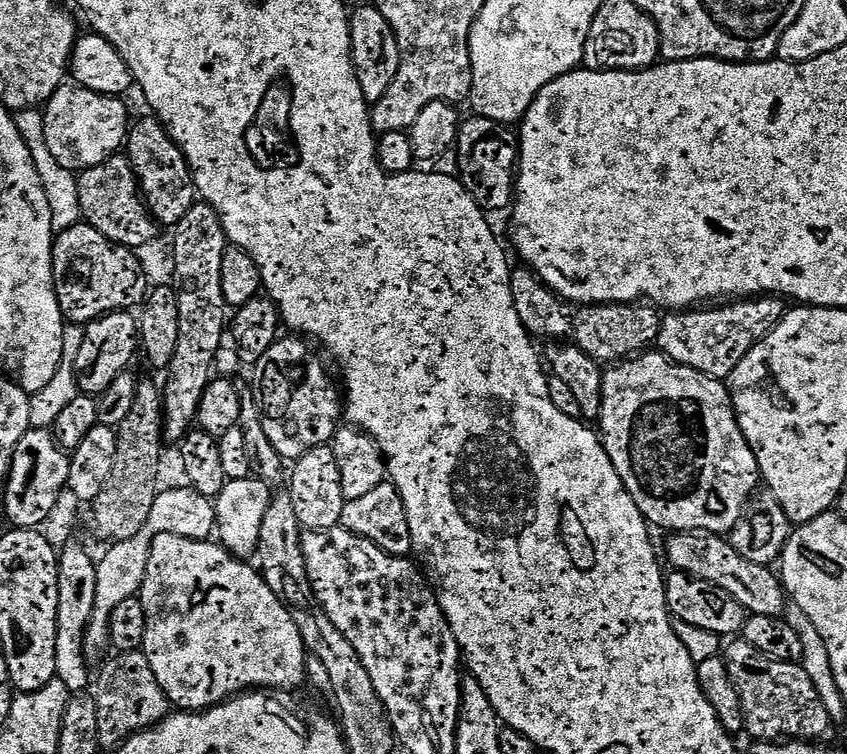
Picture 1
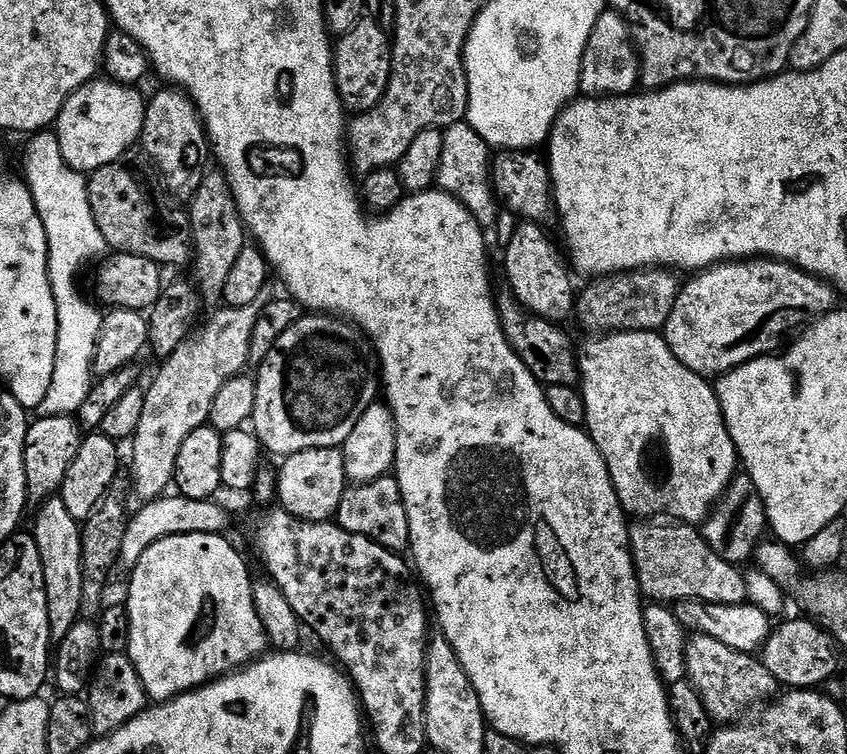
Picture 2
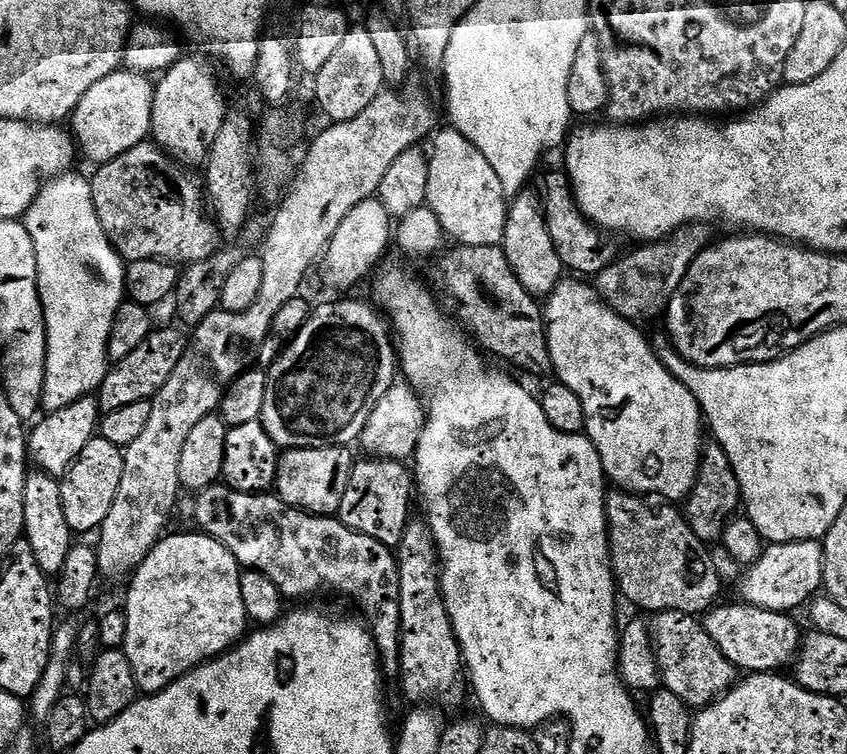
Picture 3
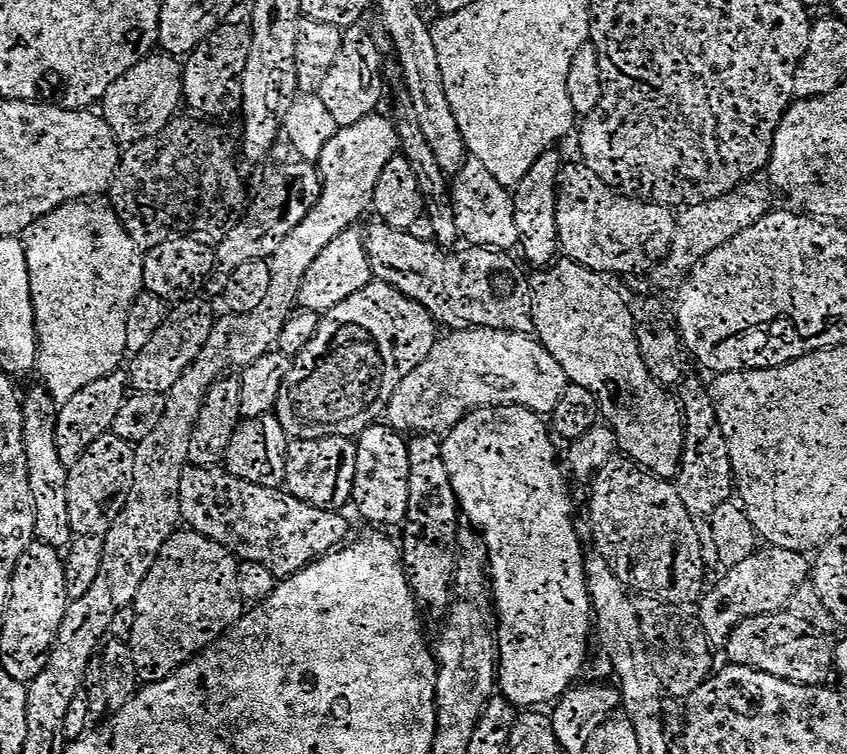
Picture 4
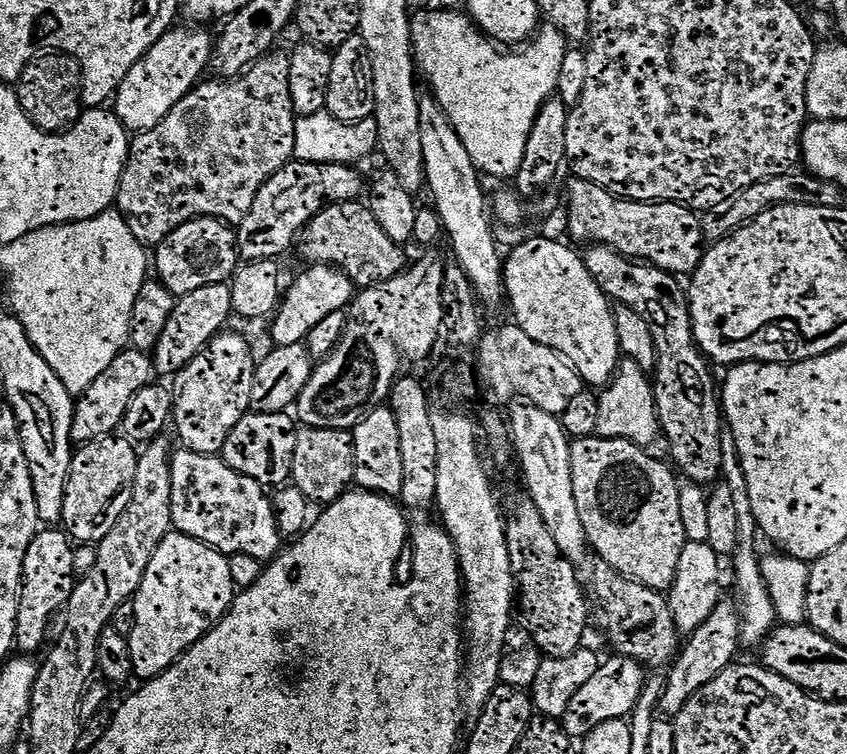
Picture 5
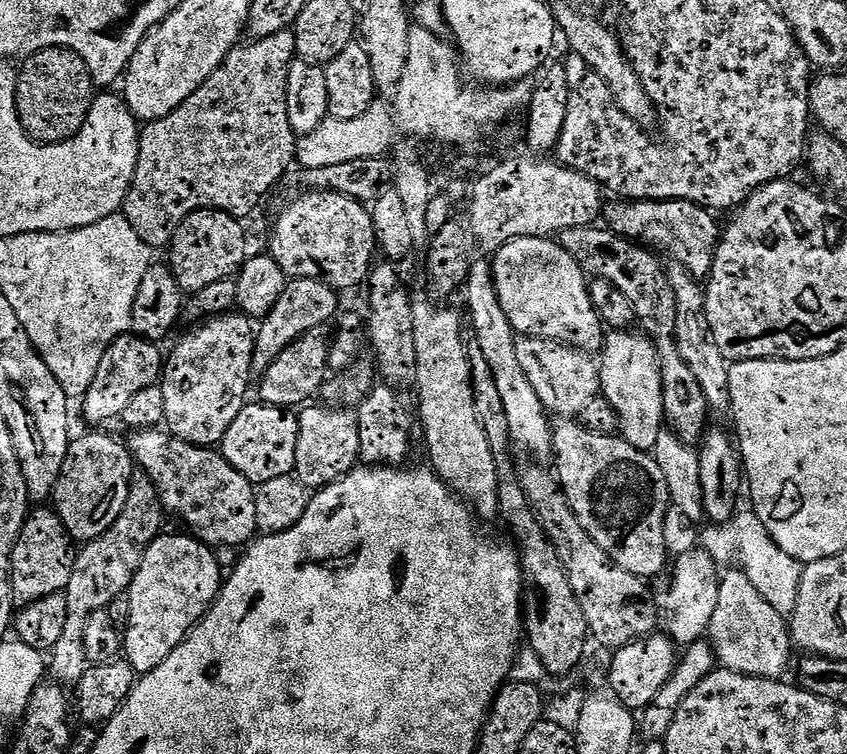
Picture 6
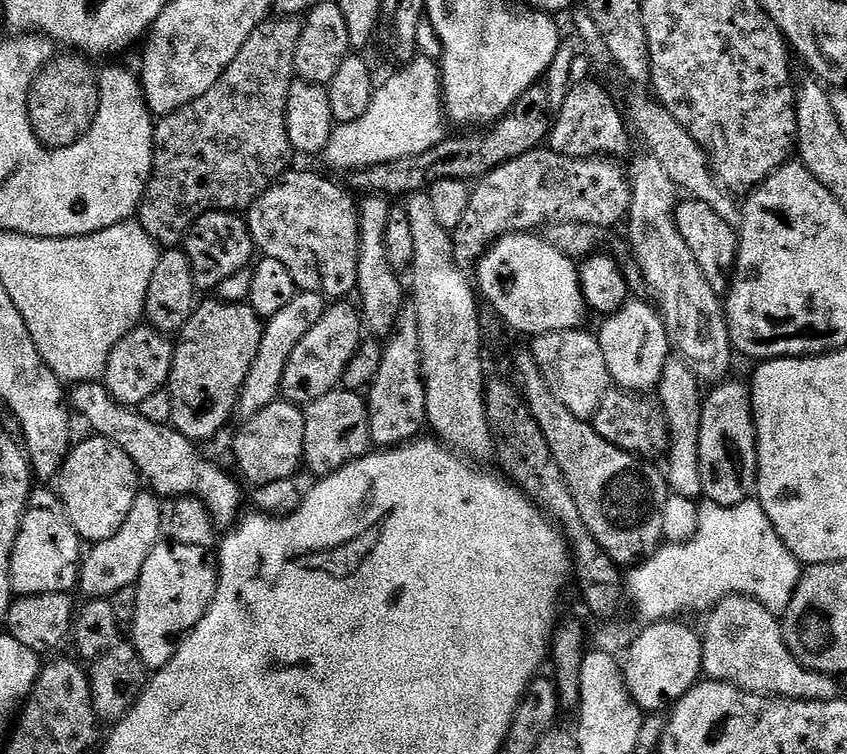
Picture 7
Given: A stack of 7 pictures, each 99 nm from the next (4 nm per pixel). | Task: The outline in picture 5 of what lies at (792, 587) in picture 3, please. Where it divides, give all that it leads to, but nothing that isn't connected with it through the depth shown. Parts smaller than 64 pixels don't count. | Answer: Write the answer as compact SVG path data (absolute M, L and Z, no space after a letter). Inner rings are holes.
M724 598L714 611L695 632L689 635L682 651L673 661L667 673L667 686L660 700L659 711L668 718L674 718L685 706L685 702L697 693L704 685L708 685L722 669L731 667L735 654L740 649L741 615L733 599Z

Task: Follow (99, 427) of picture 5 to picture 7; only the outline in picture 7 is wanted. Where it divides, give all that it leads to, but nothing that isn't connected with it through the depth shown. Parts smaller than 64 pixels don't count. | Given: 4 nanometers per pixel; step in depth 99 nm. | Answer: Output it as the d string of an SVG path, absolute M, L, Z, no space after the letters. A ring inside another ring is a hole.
M137 326L114 346L110 362L104 371L102 383L108 392L125 408L139 409L140 404L149 394L161 391L167 385L172 373L172 353L174 344L165 333L147 326Z

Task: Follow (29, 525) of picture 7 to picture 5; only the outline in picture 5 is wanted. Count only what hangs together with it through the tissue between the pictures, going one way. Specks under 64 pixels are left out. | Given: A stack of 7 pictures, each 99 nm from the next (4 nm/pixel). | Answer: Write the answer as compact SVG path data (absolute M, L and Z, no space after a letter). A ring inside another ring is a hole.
M40 530L36 537L30 542L26 550L24 559L24 573L22 575L22 584L31 588L28 596L31 597L32 618L34 619L34 628L32 632L24 630L24 620L28 620L28 614L17 614L16 621L16 641L19 647L23 647L25 653L38 649L46 632L48 620L52 616L55 608L63 609L67 605L68 599L72 596L74 587L74 544L67 532L64 530Z

